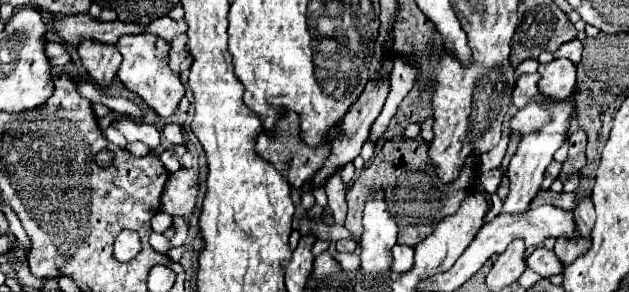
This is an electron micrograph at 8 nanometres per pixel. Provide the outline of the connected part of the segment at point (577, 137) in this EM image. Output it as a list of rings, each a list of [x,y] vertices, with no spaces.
[[[578,129],[570,135],[570,151],[568,151],[568,159],[564,161],[562,165],[562,171],[560,171],[560,181],[566,183],[566,179],[572,175],[572,173],[578,173],[582,171],[586,165],[586,133],[584,129]]]

